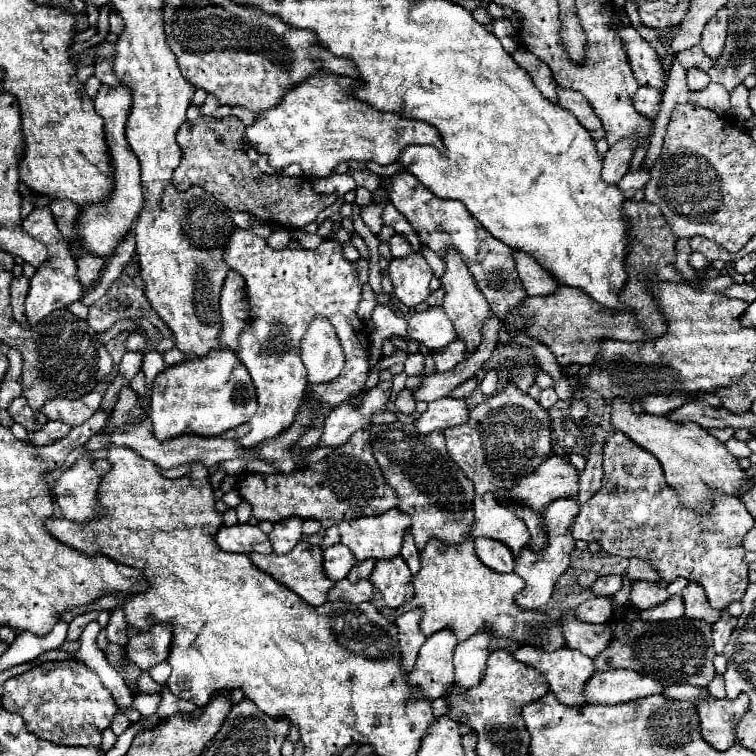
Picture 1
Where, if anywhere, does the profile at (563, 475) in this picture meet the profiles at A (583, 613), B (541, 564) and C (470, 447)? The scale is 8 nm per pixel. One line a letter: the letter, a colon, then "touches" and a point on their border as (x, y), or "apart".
A: apart
B: touches (557, 499)
C: touches (528, 475)

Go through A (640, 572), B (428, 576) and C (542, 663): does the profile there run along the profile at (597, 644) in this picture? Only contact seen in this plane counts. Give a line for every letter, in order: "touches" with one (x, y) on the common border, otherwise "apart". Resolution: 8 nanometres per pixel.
A: apart
B: touches (561, 631)
C: touches (579, 651)

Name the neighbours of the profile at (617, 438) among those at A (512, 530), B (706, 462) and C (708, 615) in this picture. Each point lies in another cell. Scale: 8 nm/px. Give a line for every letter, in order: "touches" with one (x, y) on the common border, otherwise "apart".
A: apart
B: touches (668, 482)
C: touches (706, 595)

